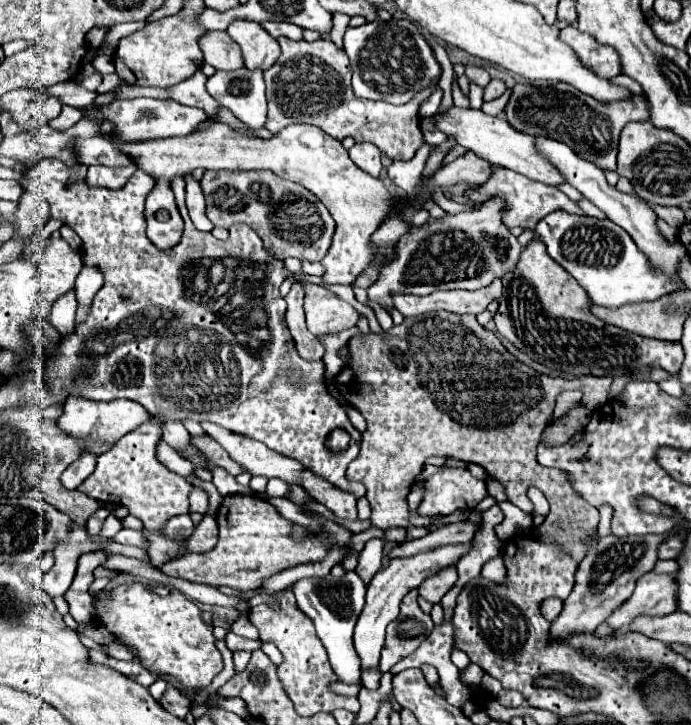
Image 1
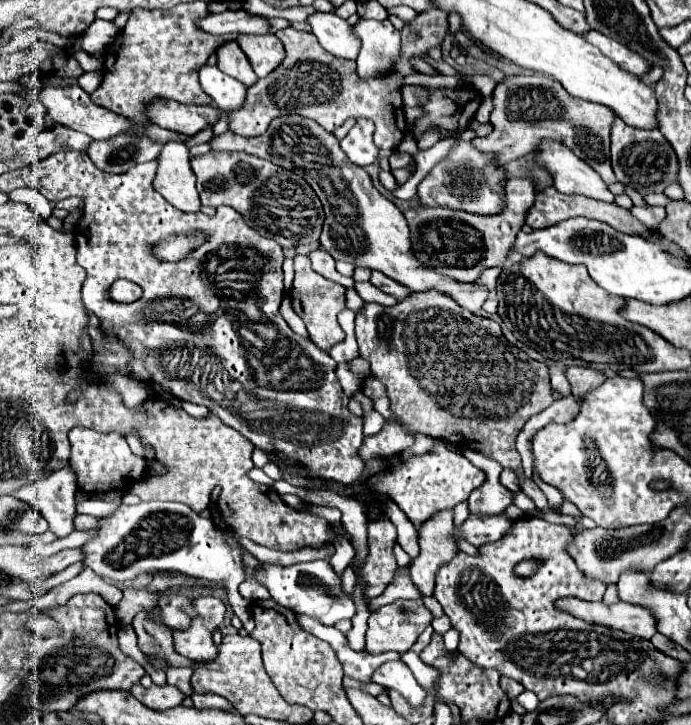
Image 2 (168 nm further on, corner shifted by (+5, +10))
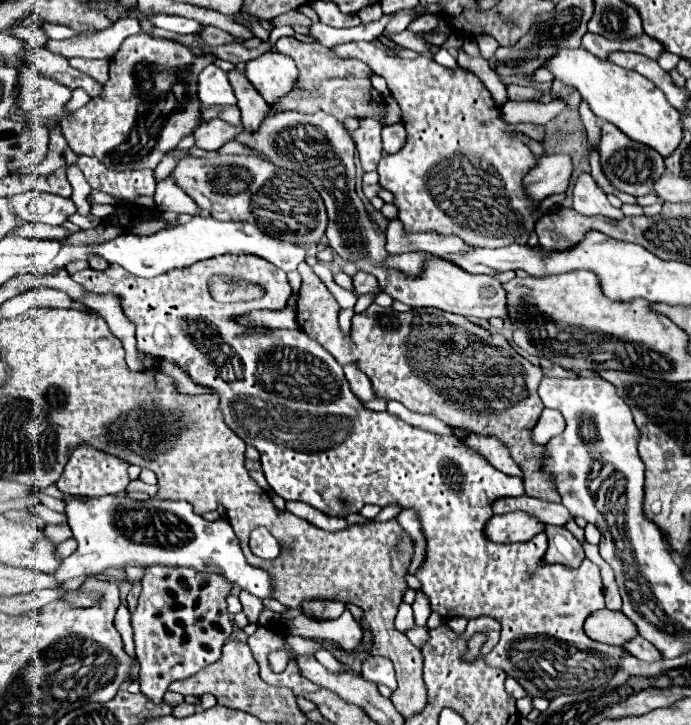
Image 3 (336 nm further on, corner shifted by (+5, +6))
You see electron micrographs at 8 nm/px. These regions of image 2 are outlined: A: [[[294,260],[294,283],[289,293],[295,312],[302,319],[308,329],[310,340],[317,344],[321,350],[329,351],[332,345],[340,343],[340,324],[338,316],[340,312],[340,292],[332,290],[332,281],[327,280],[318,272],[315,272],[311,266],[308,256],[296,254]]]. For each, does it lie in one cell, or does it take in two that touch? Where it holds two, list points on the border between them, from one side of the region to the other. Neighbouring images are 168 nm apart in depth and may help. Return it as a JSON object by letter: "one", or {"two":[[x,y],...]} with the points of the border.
{"A":"one"}

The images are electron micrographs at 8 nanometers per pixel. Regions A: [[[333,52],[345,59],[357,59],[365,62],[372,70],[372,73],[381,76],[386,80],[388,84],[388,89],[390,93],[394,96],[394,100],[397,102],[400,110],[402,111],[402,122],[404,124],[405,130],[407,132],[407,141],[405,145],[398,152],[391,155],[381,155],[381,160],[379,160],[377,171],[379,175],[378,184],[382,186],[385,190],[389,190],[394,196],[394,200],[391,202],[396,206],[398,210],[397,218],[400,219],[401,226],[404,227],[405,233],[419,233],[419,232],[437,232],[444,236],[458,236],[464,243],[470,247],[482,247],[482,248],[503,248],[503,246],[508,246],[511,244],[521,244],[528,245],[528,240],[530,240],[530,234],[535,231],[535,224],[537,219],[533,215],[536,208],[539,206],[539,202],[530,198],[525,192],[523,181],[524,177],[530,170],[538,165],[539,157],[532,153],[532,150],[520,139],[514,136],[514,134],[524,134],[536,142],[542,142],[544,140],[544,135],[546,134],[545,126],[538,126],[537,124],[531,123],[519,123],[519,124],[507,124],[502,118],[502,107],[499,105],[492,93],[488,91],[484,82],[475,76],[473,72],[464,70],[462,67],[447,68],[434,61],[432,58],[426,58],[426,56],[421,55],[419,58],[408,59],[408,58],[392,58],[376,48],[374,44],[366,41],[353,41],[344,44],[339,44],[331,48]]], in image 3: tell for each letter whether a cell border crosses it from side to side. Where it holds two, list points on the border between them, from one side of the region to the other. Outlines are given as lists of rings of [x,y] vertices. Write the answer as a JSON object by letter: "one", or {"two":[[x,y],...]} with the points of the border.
{"A":"one"}

